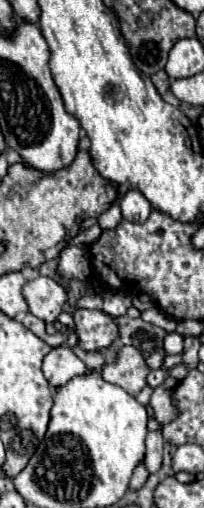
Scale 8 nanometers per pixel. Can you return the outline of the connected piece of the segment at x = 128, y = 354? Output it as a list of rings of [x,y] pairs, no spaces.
[[[134,345],[122,347],[118,351],[116,359],[102,367],[102,377],[108,383],[122,387],[132,397],[136,397],[147,385],[148,373],[150,373],[150,369],[148,369],[142,353]]]

